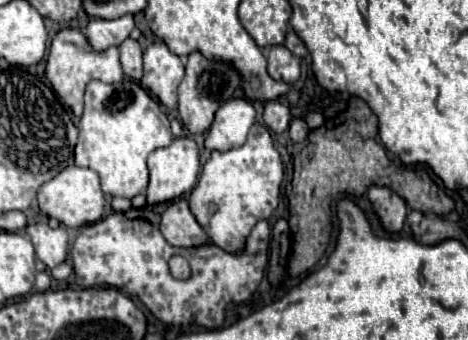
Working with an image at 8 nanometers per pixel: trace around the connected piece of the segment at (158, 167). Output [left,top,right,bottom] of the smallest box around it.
[147,136,199,204]

